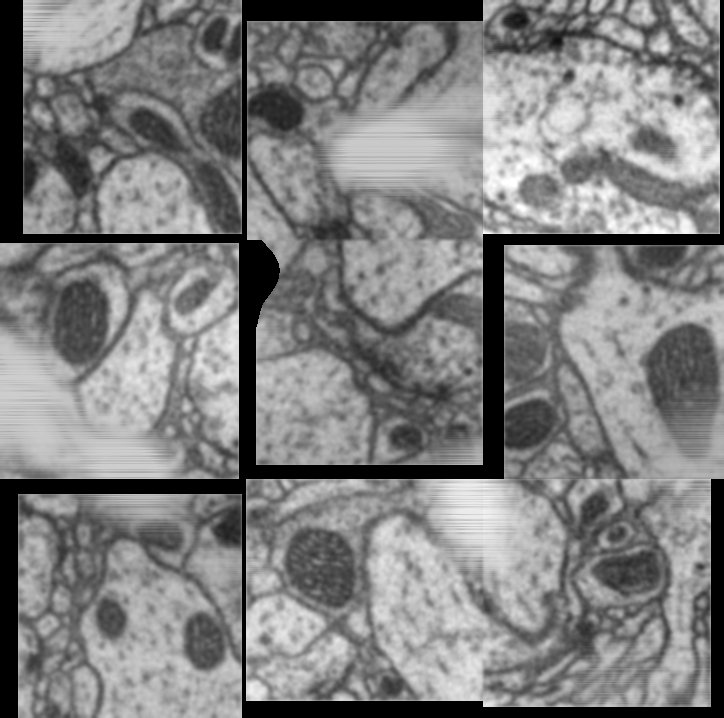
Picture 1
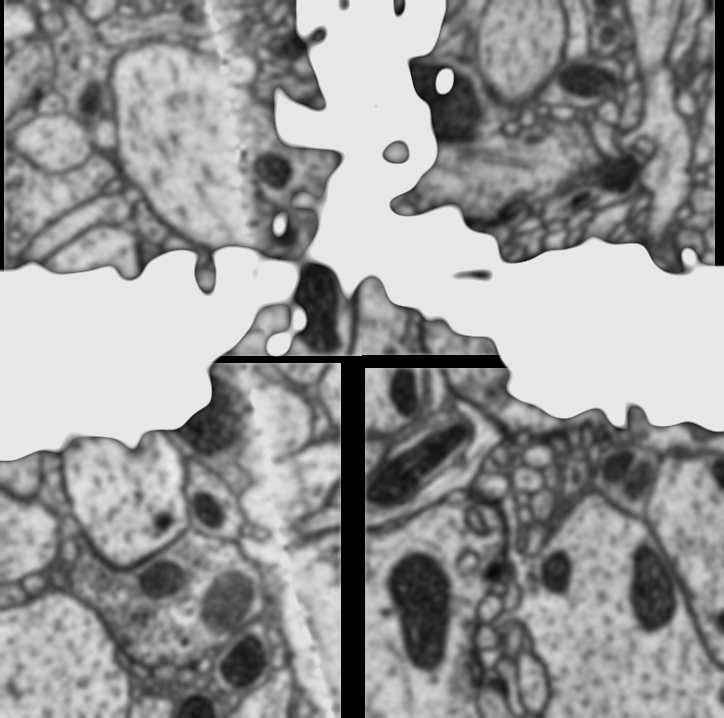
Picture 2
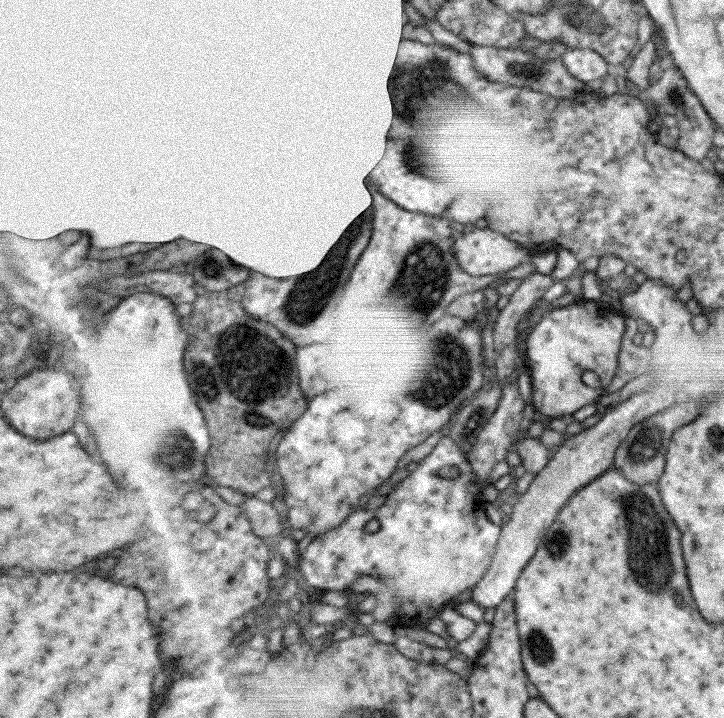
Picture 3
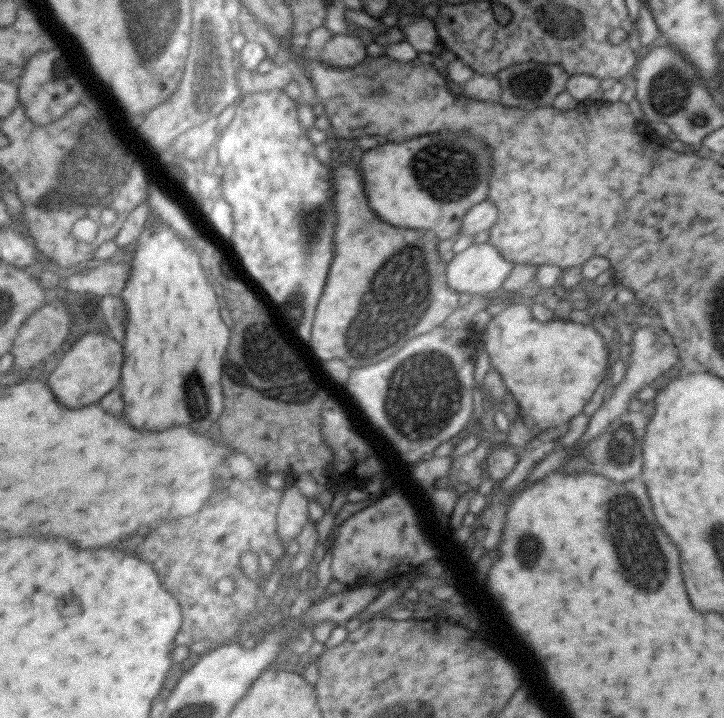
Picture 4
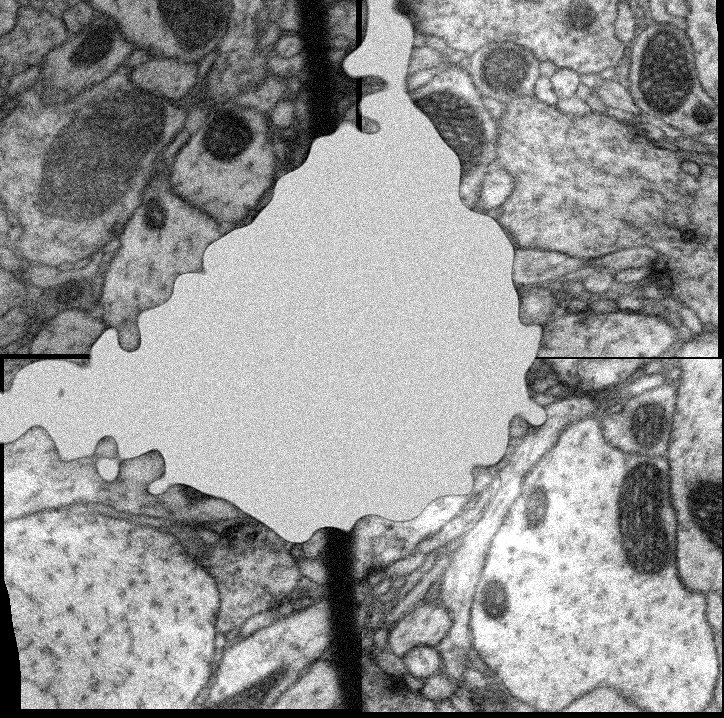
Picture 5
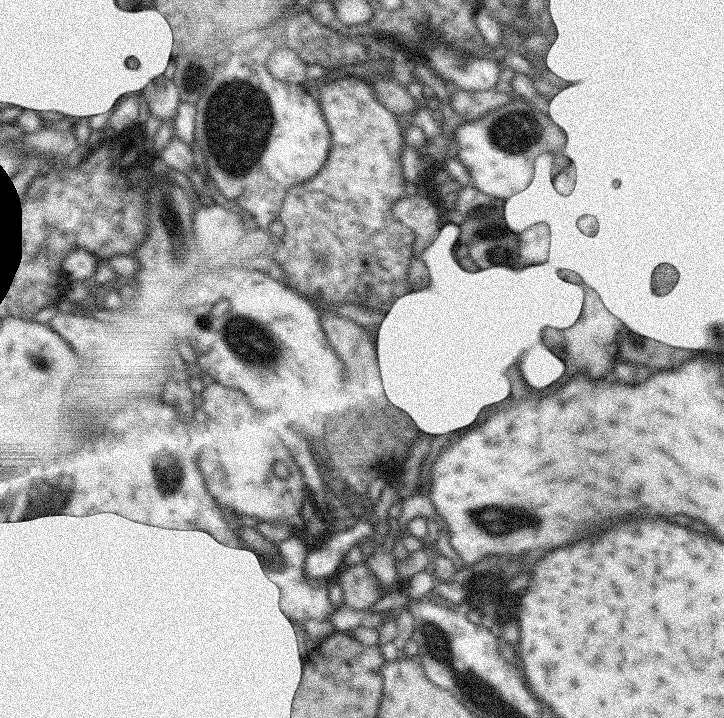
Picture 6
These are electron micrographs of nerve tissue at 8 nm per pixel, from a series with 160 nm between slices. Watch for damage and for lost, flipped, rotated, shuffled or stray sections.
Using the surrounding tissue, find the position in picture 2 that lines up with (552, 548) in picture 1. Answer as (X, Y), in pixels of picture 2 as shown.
(555, 67)

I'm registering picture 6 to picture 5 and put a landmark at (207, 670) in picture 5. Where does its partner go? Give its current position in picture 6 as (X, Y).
(539, 680)

